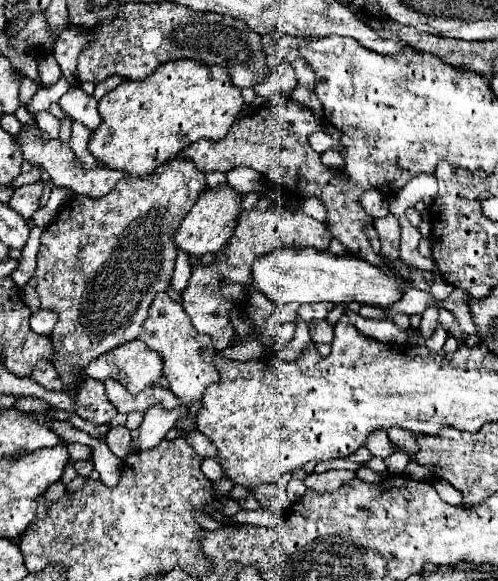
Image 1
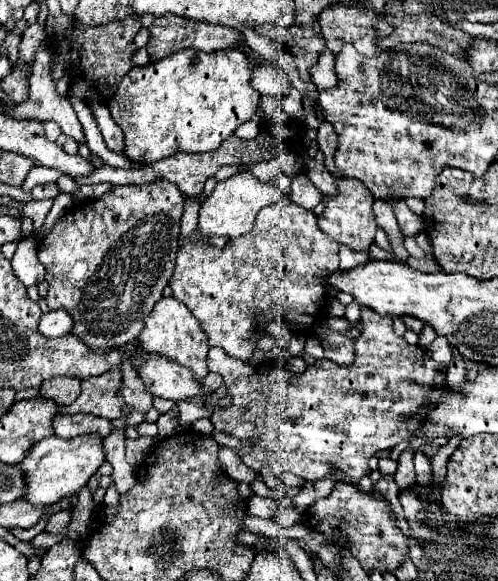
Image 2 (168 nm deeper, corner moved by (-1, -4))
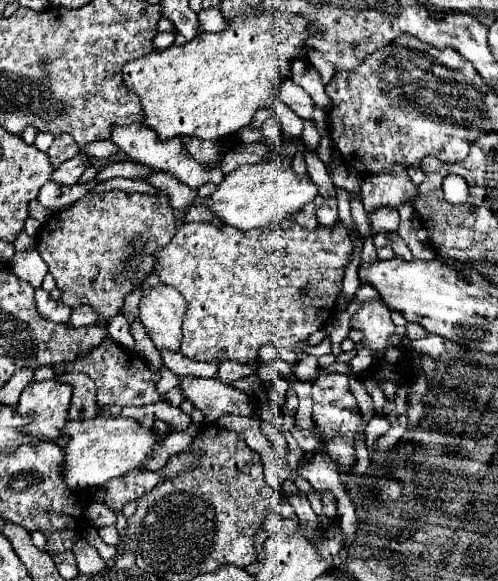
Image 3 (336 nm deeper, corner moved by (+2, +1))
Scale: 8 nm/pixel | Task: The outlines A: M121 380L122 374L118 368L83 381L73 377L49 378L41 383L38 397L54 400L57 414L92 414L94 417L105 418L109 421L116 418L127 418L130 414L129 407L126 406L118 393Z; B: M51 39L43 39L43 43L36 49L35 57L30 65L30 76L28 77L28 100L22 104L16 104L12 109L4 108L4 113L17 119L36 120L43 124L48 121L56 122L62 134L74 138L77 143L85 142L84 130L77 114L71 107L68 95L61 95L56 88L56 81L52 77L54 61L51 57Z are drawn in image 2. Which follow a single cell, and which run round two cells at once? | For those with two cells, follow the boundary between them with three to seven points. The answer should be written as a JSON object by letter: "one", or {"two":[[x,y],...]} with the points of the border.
{"A":{"two":[[82,381],[80,383],[80,393],[72,402],[56,405]]},"B":"one"}

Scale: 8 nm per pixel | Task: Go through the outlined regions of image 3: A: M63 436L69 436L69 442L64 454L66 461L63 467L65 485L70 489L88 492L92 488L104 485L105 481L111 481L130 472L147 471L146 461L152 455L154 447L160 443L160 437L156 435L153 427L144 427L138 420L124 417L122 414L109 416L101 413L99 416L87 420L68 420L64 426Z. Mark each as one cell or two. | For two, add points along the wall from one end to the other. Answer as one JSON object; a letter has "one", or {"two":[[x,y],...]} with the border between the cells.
{"A":"one"}

